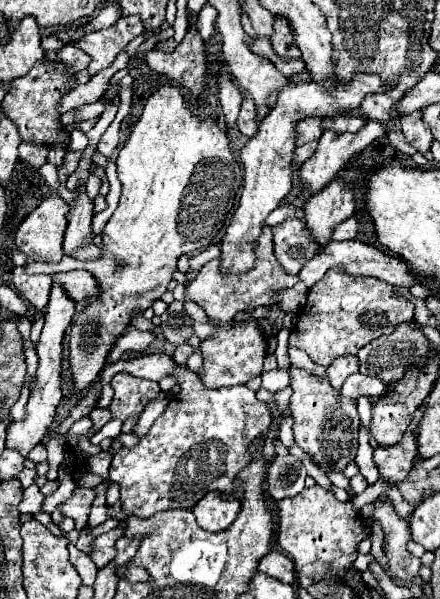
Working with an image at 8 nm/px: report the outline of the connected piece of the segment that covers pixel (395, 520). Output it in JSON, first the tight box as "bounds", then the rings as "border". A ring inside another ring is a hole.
{"bounds":[372,502,420,582],"border":[[[374,502],[374,506],[376,510],[372,518],[378,520],[386,532],[386,556],[388,556],[390,570],[400,580],[410,582],[410,578],[416,576],[420,570],[420,558],[414,558],[406,550],[406,542],[410,538],[408,524],[402,518],[398,518],[392,502]]]}

